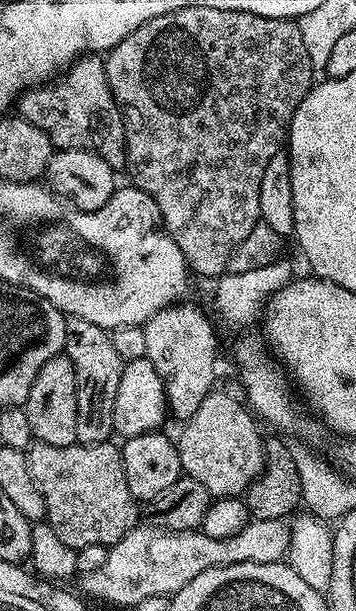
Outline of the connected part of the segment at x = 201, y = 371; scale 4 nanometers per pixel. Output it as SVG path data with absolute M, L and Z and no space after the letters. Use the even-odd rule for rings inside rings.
M182 300L152 316L142 331L148 347L145 357L164 384L169 413L179 420L190 418L200 408L200 400L215 389L218 378L218 334L209 316L190 300Z

